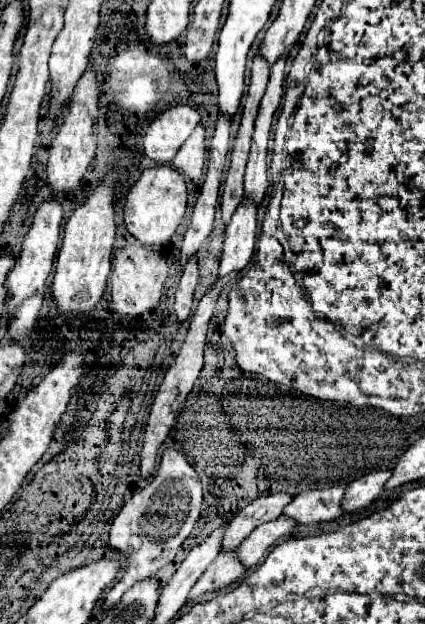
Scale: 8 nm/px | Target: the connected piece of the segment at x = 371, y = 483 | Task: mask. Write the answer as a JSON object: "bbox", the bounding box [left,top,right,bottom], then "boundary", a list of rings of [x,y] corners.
{"bbox":[342,470,392,512],"boundary":[[[374,470],[370,474],[364,474],[362,478],[354,480],[346,488],[342,510],[344,512],[356,512],[356,510],[362,510],[362,508],[370,506],[370,502],[376,500],[376,496],[382,492],[390,474],[392,472],[388,472],[388,470]]]}

